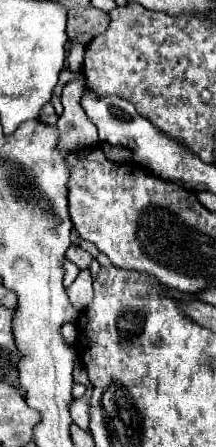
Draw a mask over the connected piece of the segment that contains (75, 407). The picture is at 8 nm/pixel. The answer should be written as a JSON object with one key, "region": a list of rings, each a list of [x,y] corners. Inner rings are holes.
{"region":[[[86,392],[82,398],[72,398],[72,402],[70,402],[70,416],[72,416],[72,422],[78,424],[82,430],[88,430],[88,424],[90,424],[88,400],[90,400],[90,392]]]}

